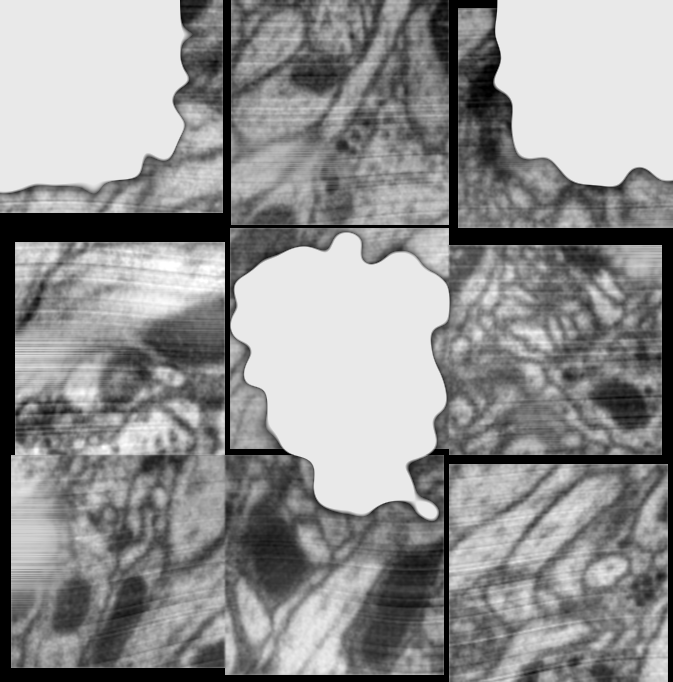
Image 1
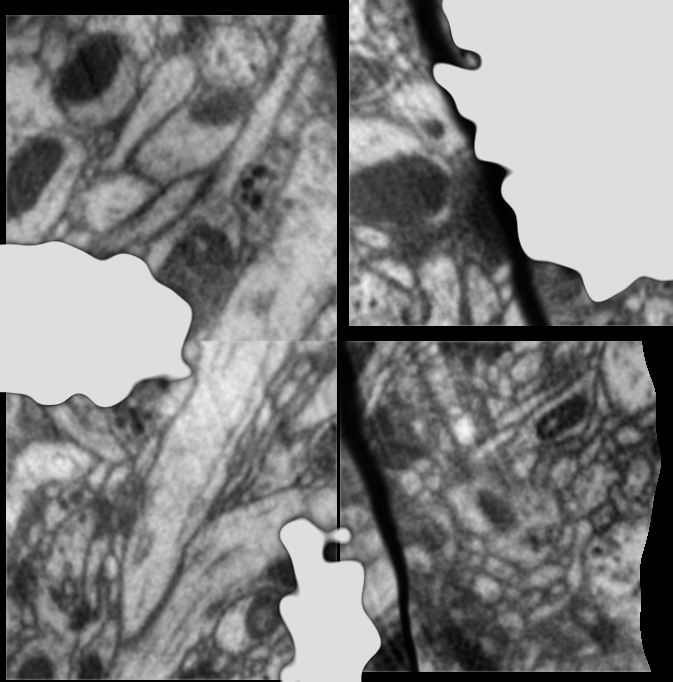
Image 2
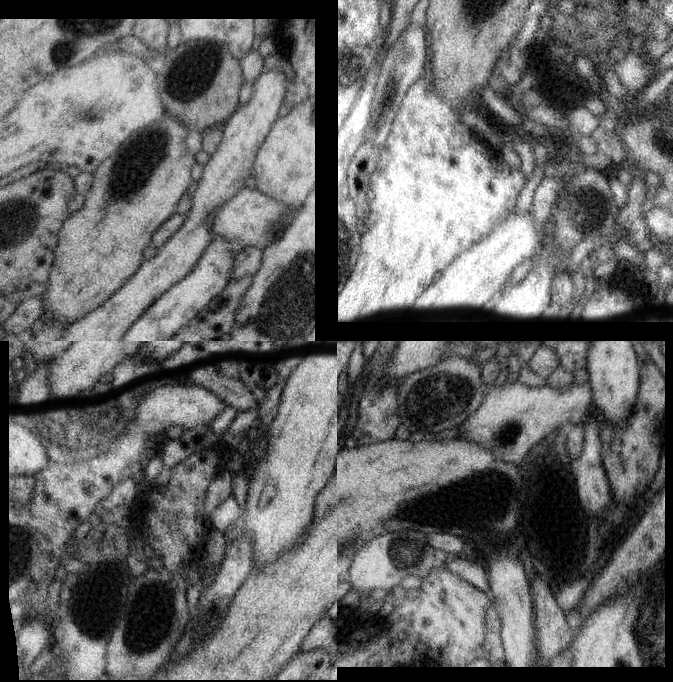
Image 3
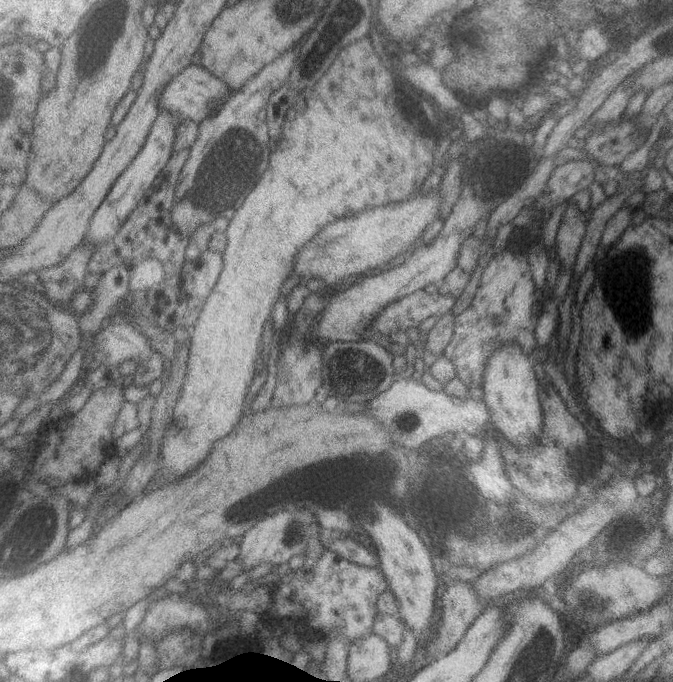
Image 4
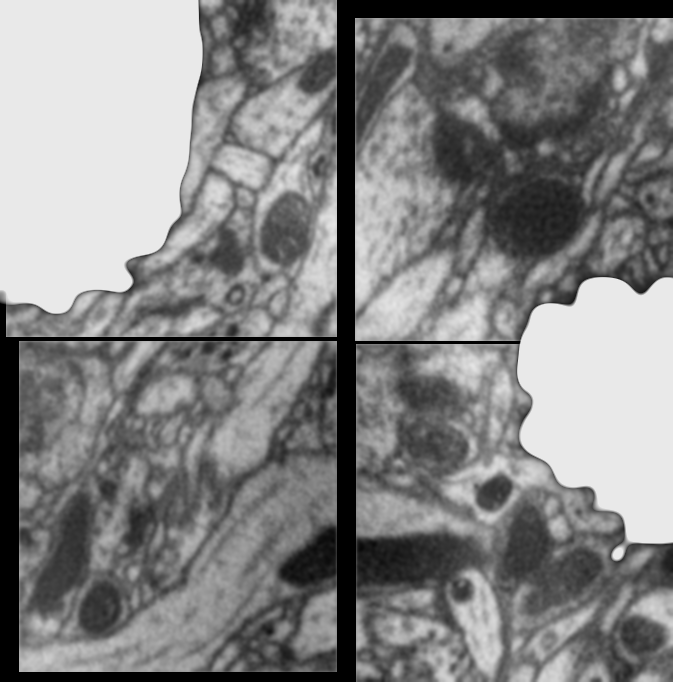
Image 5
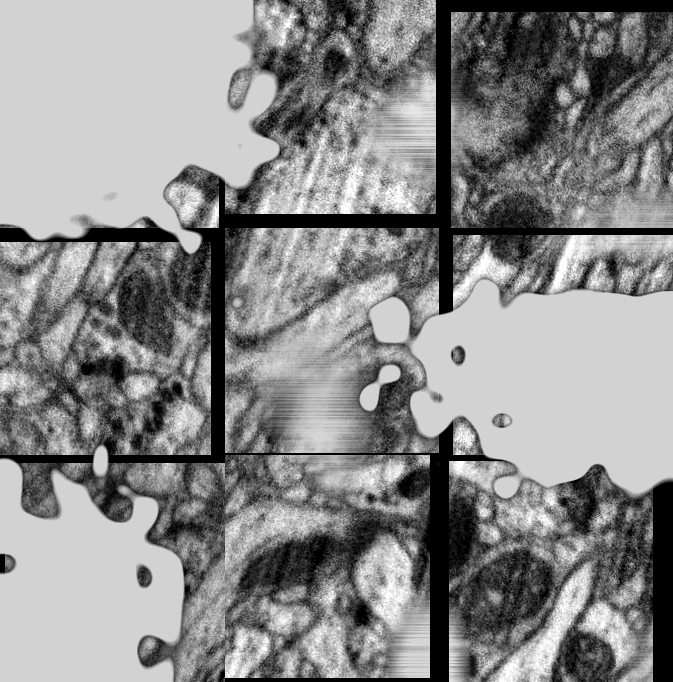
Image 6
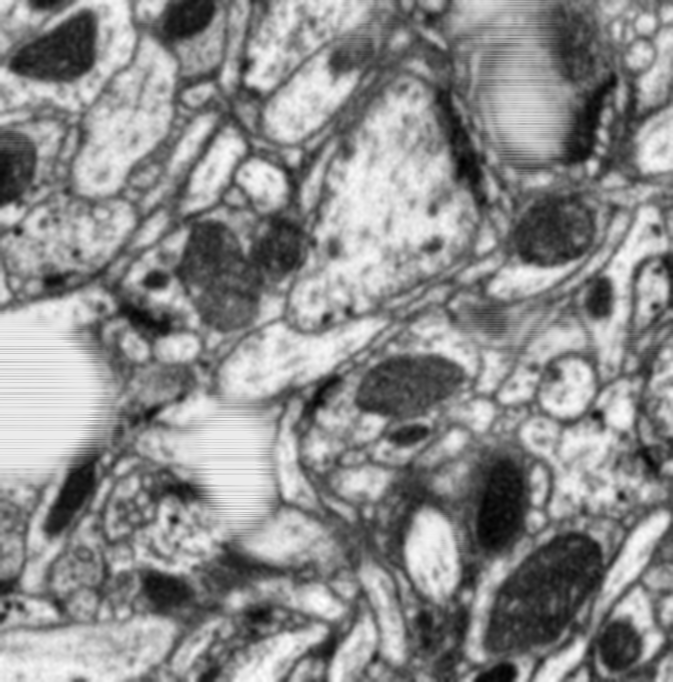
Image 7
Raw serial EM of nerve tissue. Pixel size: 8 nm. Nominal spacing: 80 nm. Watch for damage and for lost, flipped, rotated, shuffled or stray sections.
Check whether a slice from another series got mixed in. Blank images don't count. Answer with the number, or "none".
none

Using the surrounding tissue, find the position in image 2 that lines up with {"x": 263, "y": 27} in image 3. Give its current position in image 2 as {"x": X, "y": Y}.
{"x": 165, "y": 20}

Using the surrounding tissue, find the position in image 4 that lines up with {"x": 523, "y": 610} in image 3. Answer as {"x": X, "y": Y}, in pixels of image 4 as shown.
{"x": 428, "y": 587}

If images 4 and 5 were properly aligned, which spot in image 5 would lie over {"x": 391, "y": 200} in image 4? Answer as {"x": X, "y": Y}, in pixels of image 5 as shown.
{"x": 411, "y": 256}

